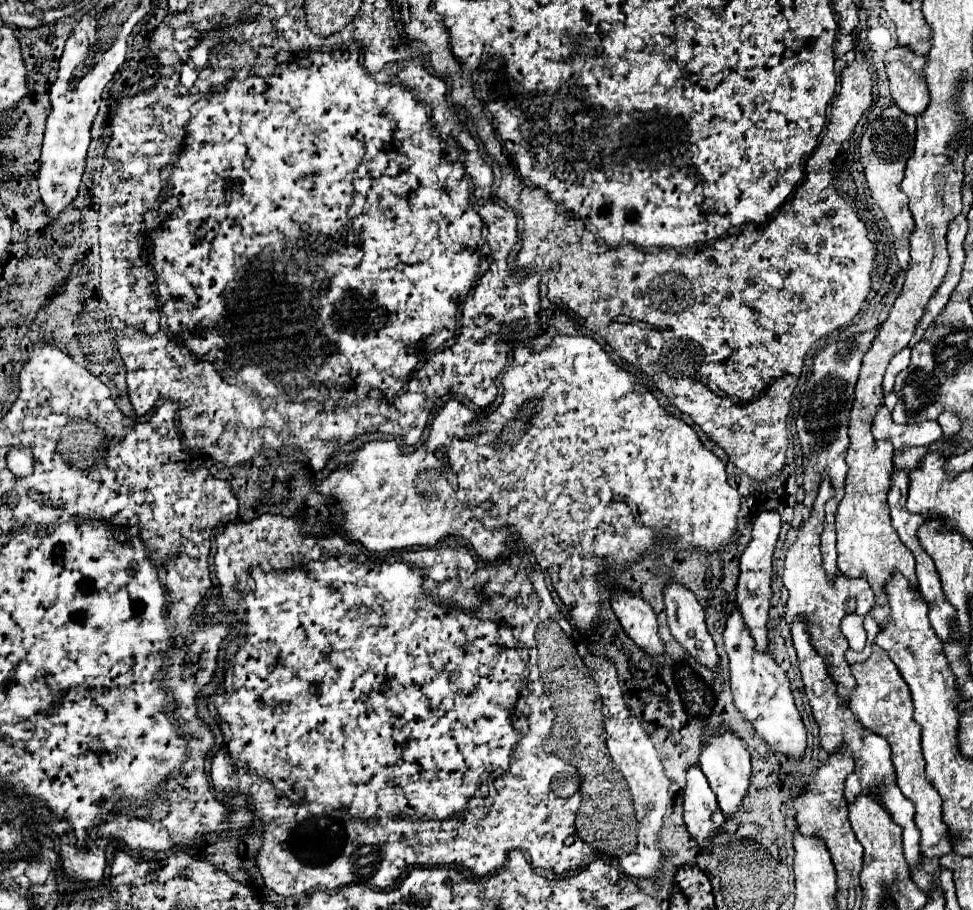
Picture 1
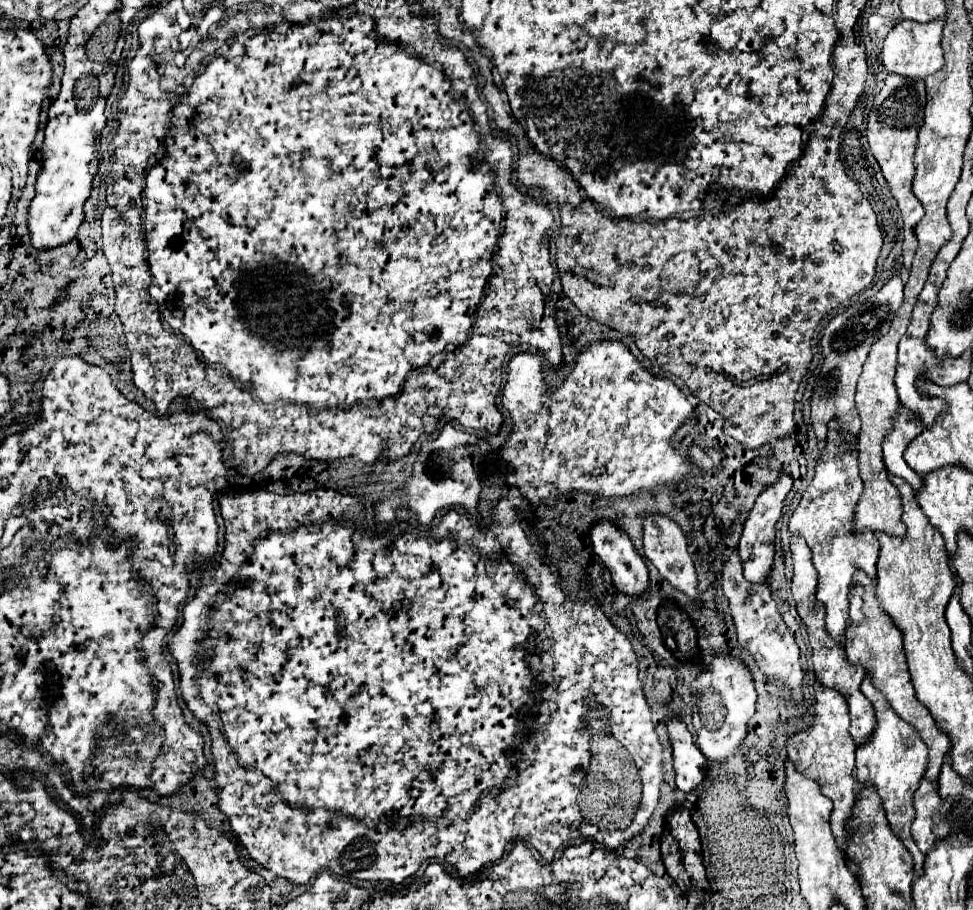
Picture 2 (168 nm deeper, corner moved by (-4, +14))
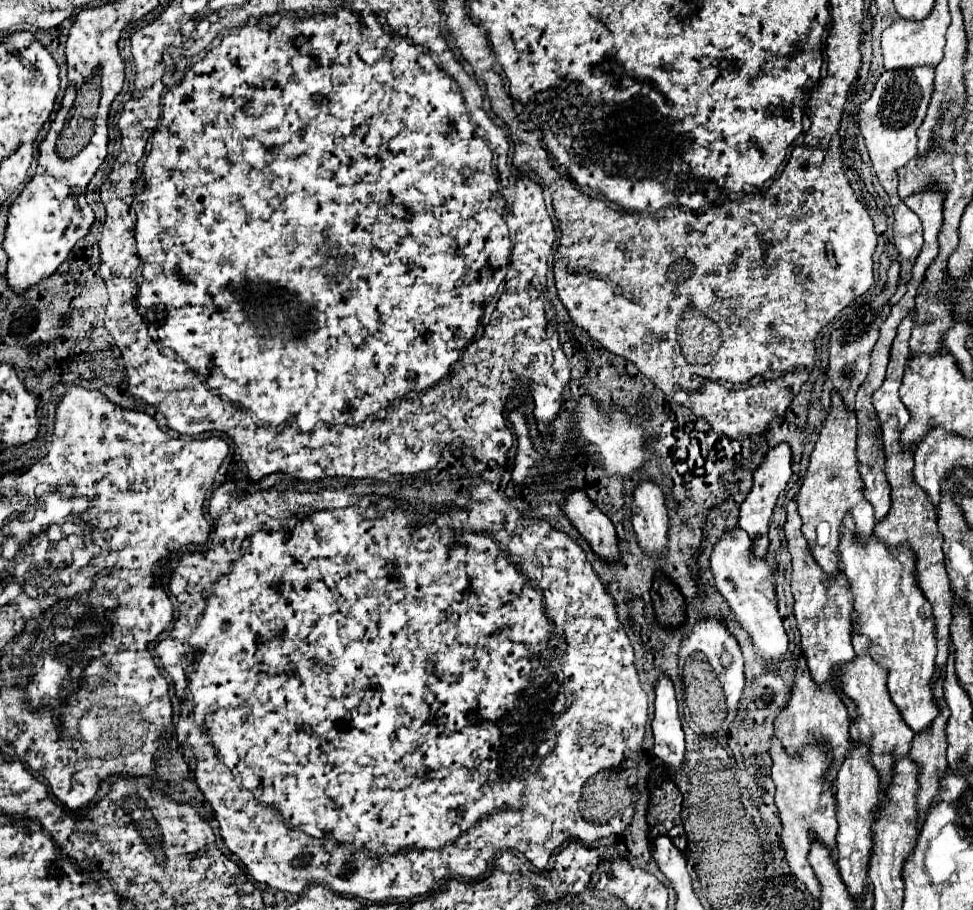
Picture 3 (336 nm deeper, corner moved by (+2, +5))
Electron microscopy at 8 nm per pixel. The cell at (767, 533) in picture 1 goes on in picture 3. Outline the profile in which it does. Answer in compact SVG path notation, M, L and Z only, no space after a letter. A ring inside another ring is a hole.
M781 443L781 445L777 445L775 449L771 449L765 455L763 463L755 471L753 489L747 495L747 499L743 501L743 505L741 505L739 527L743 531L747 531L747 535L753 541L753 557L765 557L767 555L767 545L769 545L767 529L769 529L769 521L771 521L771 515L773 515L773 507L777 503L777 497L785 489L789 477L791 477L791 451L789 451L789 445L787 443Z

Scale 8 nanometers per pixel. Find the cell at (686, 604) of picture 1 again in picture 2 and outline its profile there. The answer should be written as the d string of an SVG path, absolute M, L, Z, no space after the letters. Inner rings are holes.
M653 514L643 522L643 554L653 562L653 566L659 570L659 574L669 580L669 584L679 588L691 600L699 598L697 596L697 574L695 574L693 560L687 552L687 540L685 540L683 530L679 528L679 524L673 518Z

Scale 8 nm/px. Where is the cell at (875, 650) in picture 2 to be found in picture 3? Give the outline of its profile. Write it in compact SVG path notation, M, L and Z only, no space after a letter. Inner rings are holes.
M845 519L841 529L841 543L839 543L839 565L849 581L849 591L853 595L853 617L851 617L851 635L865 635L869 637L869 655L877 661L879 667L887 669L887 689L891 701L897 705L903 721L913 733L923 733L931 727L933 719L939 715L939 709L931 703L931 687L929 679L935 669L935 655L937 655L937 641L933 635L933 617L931 617L931 603L923 597L915 583L915 555L907 547L885 547L875 537L867 543L859 543L853 533L853 519Z

